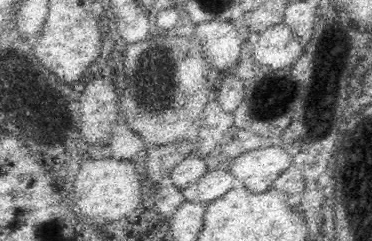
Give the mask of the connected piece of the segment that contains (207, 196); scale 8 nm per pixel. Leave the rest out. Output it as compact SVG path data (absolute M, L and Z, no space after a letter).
M225 170L207 171L200 179L183 189L184 197L191 202L203 202L207 206L213 200L217 200L219 196L227 194L233 188L233 176Z

